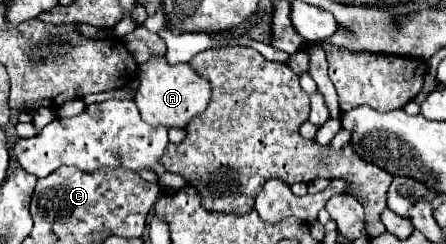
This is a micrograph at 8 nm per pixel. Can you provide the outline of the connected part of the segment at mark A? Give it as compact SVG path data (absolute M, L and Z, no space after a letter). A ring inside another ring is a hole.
M151 57L151 61L139 65L139 89L133 101L137 103L143 121L147 121L153 127L187 127L187 123L195 115L201 115L207 109L209 97L209 81L205 77L199 77L189 63L169 65L165 57Z

